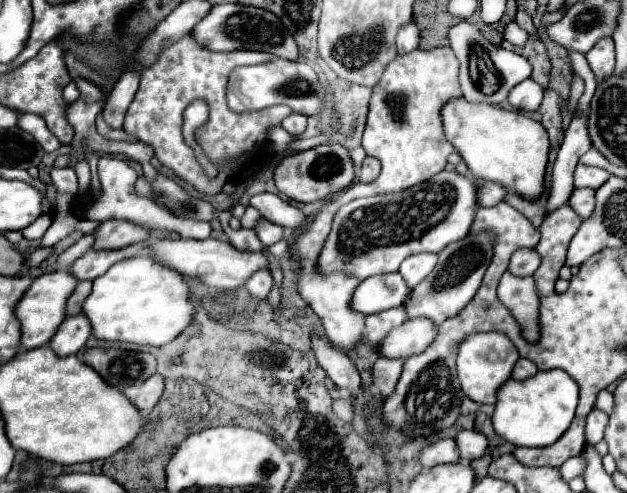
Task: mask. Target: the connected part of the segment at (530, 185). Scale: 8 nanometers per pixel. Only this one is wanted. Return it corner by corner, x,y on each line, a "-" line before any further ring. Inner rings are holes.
465,98
449,102
441,114
449,142
453,142
475,178
497,182
529,202
541,198
545,186
549,138
539,122
499,106
471,104
465,102

